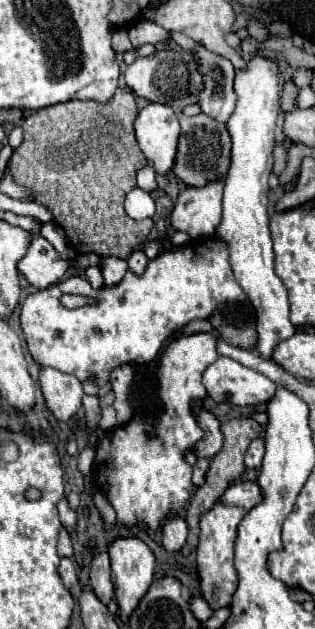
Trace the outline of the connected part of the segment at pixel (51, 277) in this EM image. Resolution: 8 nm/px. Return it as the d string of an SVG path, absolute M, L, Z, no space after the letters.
M35 236L29 244L27 256L17 264L25 280L35 288L47 288L57 284L69 270L71 260L61 258L61 254L41 236Z

